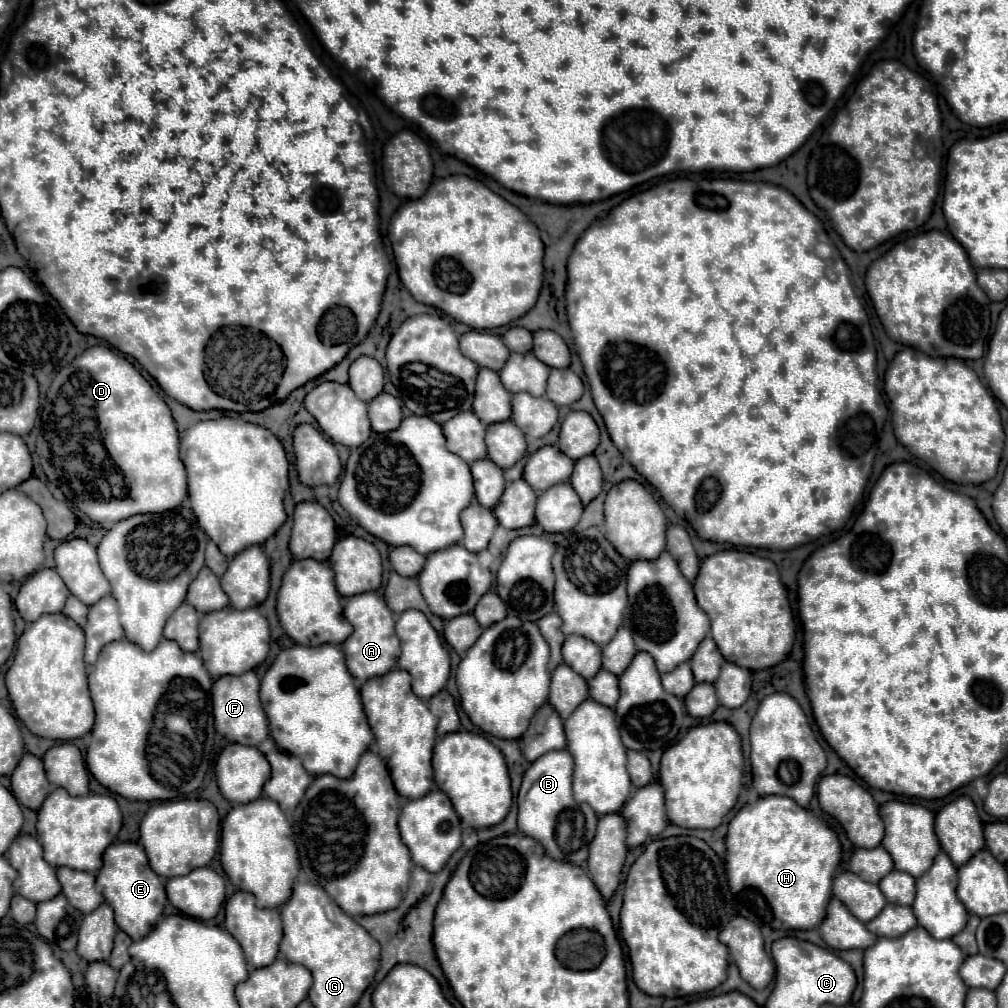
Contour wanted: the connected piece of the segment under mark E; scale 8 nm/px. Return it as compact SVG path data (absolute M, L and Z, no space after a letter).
M114 842L106 848L104 866L100 874L96 876L96 890L102 892L108 904L112 904L116 914L116 924L132 938L140 940L152 932L158 918L162 916L162 910L166 906L166 890L164 880L150 868L148 856L144 848L136 842Z

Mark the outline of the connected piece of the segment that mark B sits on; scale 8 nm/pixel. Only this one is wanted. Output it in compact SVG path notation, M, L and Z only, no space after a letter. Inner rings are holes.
M556 750L544 754L540 760L532 762L526 770L522 788L518 794L518 830L524 836L532 836L544 846L548 856L560 862L584 864L588 858L588 846L596 834L598 816L580 804L572 796L572 774L574 760L568 750Z

